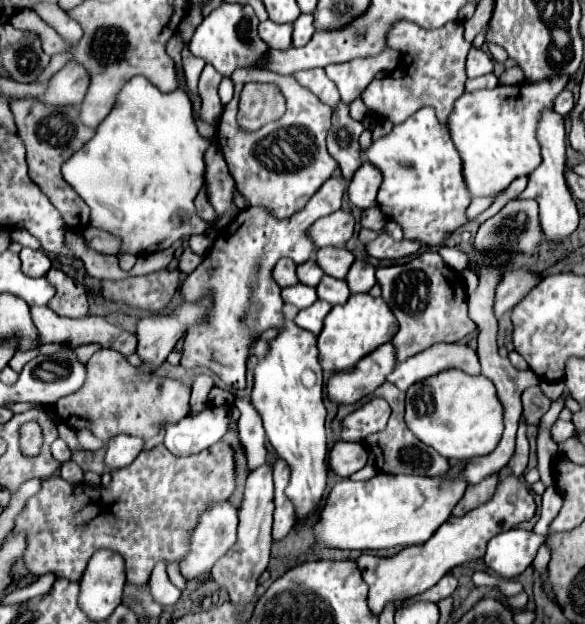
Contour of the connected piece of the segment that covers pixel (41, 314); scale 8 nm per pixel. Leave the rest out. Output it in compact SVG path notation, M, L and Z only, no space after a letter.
M32 306L30 308L30 314L32 314L32 324L36 326L38 330L38 340L40 340L40 346L42 344L50 344L50 342L58 342L58 344L74 344L74 346L80 346L80 344L88 344L88 342L98 342L102 348L112 348L116 352L122 352L124 356L130 356L136 352L136 336L126 332L126 330L120 330L112 324L108 324L102 316L84 316L84 318L62 318L62 316L56 316L48 306Z

